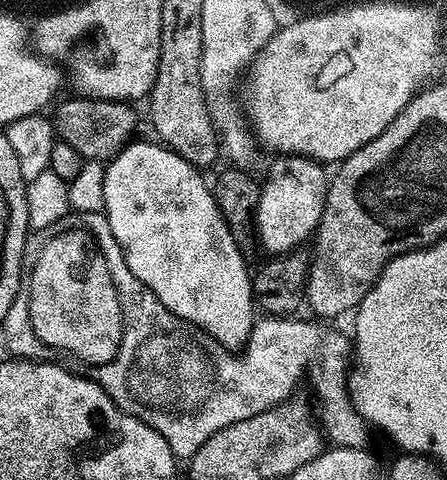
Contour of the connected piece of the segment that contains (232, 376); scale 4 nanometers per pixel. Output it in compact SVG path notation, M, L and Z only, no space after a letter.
M101 212L70 213L72 225L78 226L95 237L97 246L105 262L108 263L109 274L119 289L120 308L123 311L123 337L114 360L99 367L92 367L90 379L101 385L105 394L122 412L137 418L149 425L154 432L161 434L165 442L169 442L171 453L177 458L189 458L217 430L225 430L225 426L233 426L233 422L241 422L245 418L253 418L253 414L261 414L275 404L281 404L292 395L295 383L307 364L307 359L315 360L311 368L311 376L315 379L315 388L319 391L319 400L323 403L323 420L321 428L326 439L337 448L361 448L368 442L369 424L363 415L355 409L351 400L345 377L349 372L346 364L349 352L349 340L339 332L326 332L314 319L295 320L299 318L259 318L251 328L251 337L247 340L241 354L225 350L207 332L197 326L177 318L129 270L125 262L123 247L113 238L113 230L109 230L107 214Z

